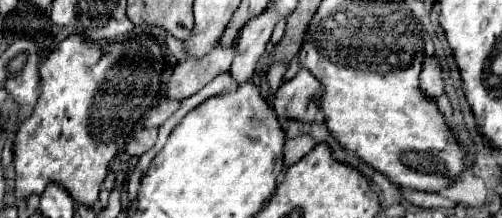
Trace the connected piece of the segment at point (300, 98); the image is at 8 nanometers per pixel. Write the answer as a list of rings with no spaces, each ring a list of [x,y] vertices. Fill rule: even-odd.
[[[299,71],[289,83],[283,83],[273,99],[273,109],[279,119],[295,119],[303,123],[321,121],[321,109],[317,107],[317,95],[321,93],[321,83],[309,75],[309,71]]]

